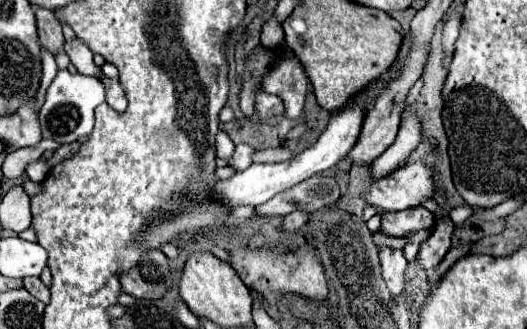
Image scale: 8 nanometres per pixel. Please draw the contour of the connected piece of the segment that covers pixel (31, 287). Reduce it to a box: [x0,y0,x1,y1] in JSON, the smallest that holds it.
[24,277,50,303]

